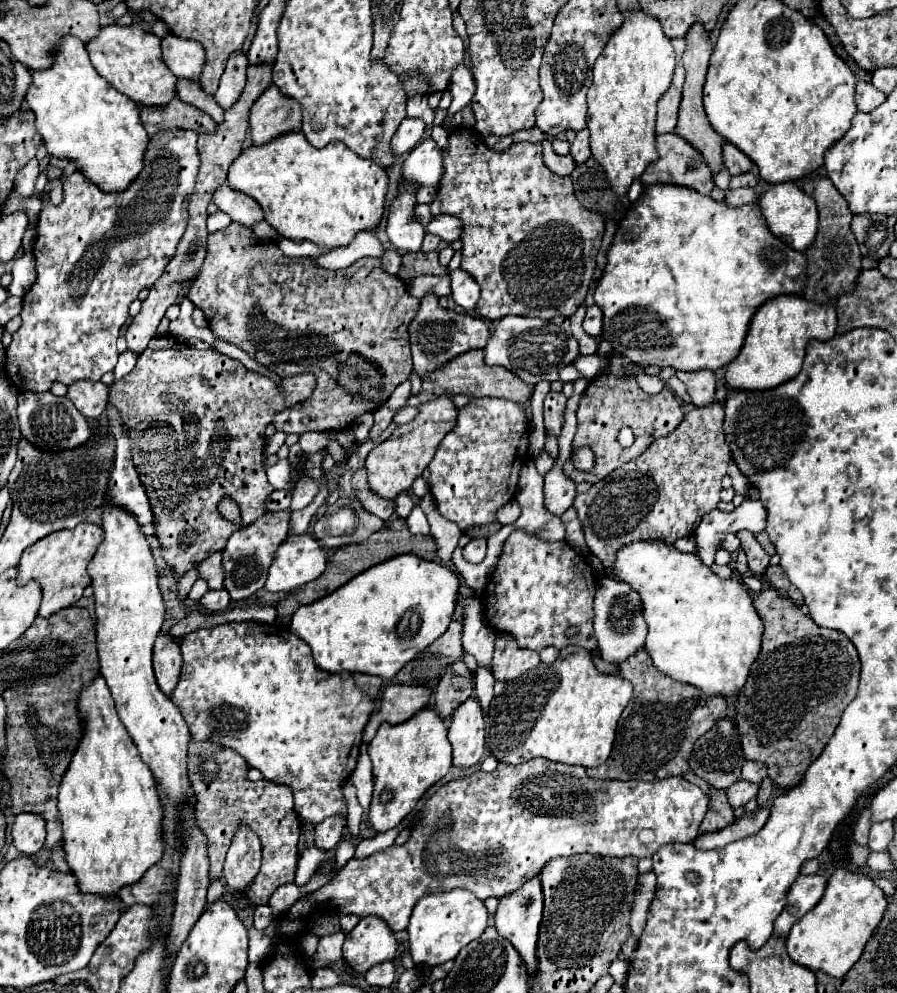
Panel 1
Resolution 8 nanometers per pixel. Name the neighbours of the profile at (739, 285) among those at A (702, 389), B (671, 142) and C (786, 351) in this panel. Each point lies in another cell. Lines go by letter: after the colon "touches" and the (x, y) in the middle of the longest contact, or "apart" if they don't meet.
A: touches (696, 371)
B: touches (678, 185)
C: touches (753, 317)

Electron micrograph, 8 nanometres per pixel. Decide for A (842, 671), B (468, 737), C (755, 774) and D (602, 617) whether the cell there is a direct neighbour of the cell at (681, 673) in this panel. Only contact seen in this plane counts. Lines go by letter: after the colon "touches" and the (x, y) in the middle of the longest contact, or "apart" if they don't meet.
A: touches (760, 643)
B: apart
C: apart
D: touches (640, 606)

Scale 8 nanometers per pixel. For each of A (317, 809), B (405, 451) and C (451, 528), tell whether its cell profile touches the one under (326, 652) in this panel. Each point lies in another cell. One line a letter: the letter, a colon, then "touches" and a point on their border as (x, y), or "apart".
A: touches (313, 657)
B: apart
C: touches (442, 562)

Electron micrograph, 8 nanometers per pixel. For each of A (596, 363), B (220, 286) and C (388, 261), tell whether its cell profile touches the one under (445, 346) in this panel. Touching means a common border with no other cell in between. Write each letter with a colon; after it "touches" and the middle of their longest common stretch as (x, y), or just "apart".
A: apart
B: touches (408, 335)
C: apart

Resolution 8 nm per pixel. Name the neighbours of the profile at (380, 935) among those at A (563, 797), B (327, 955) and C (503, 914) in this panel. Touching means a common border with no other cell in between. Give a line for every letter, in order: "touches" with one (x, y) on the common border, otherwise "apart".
A: touches (381, 920)
B: touches (342, 946)
C: apart

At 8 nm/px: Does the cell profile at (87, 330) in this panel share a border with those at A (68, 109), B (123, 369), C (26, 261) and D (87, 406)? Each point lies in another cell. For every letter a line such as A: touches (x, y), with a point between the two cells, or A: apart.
A: touches (127, 187)
B: touches (117, 362)
C: touches (35, 272)
D: touches (84, 379)

